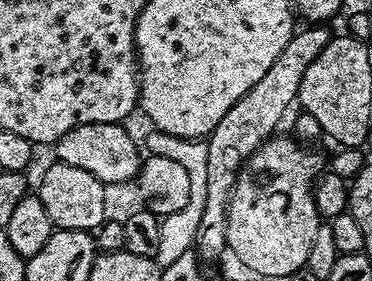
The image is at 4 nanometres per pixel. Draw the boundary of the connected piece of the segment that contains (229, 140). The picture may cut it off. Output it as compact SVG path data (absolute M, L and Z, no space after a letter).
M308 25L306 27L304 30L301 28L298 32L295 32L293 38L290 39L288 45L280 53L280 56L276 57L276 61L272 63L271 68L264 73L263 77L260 77L259 81L256 81L255 85L252 85L252 88L244 93L244 96L240 97L239 101L236 101L235 105L232 105L232 108L224 113L224 117L220 119L216 129L207 136L206 148L208 149L208 158L206 166L208 192L205 198L204 212L201 214L200 223L197 225L197 231L192 240L195 254L203 262L212 261L222 253L224 255L227 252L227 203L230 200L231 189L238 179L238 173L245 166L245 162L249 159L251 153L275 134L274 129L281 121L286 109L290 103L293 104L297 100L300 81L303 80L304 72L308 69L308 65L319 56L324 46L331 41L332 33L329 33L327 26Z

